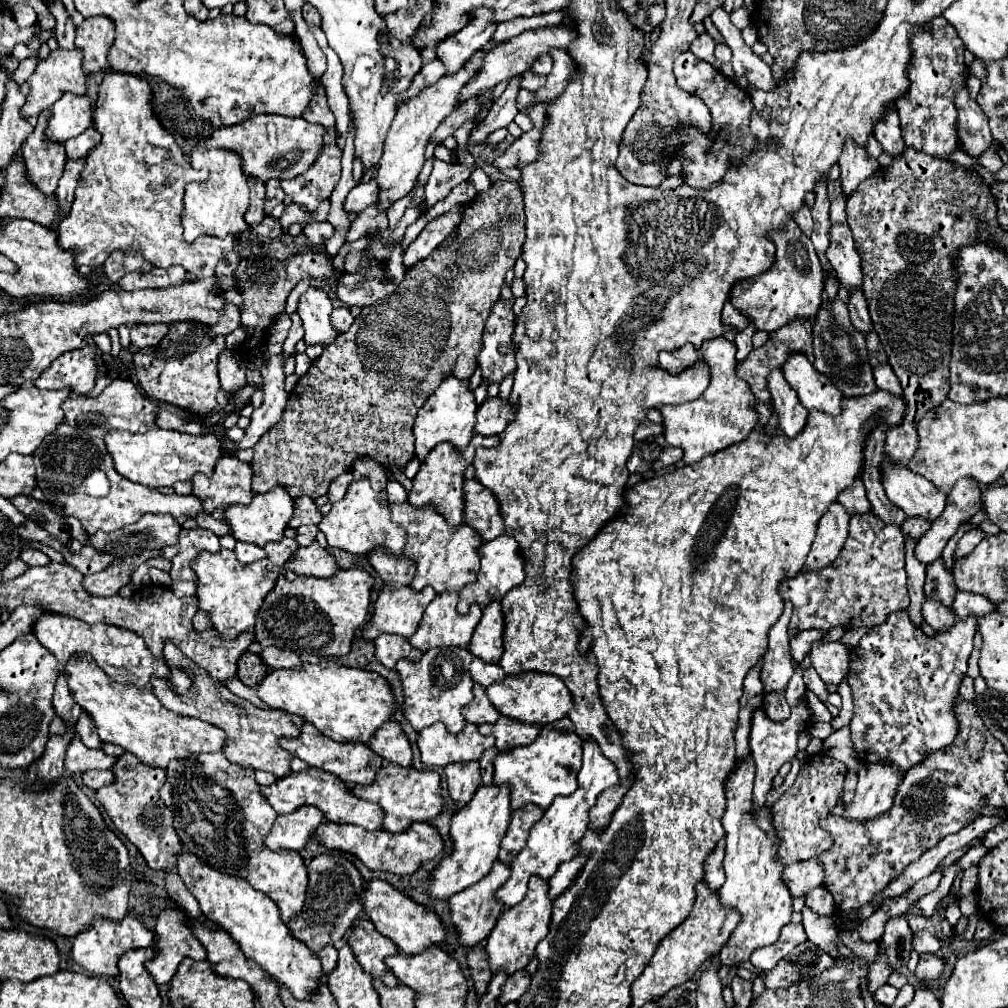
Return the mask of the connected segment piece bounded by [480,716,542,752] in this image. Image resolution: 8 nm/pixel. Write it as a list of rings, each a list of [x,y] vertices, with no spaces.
[[[500,716],[494,724],[482,724],[482,734],[492,734],[496,738],[498,750],[510,750],[516,746],[532,744],[534,738],[540,734],[540,724],[522,724],[520,720],[508,720],[506,716]]]

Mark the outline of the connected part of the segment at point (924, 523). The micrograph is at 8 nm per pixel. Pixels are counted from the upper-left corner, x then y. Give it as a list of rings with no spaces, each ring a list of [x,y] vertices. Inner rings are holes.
[[[916,516],[916,518],[906,518],[904,524],[902,524],[902,532],[910,532],[910,536],[916,536],[920,538],[928,528],[930,528],[930,520],[928,518],[922,518],[922,516]]]

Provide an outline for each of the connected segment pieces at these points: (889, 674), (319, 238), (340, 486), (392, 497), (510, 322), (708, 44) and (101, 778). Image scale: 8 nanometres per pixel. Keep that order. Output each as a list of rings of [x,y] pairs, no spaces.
[[[902,610],[892,612],[884,624],[874,626],[860,640],[860,644],[850,650],[850,672],[846,676],[854,698],[854,718],[850,722],[850,730],[856,754],[864,764],[888,760],[894,768],[906,772],[914,764],[922,762],[930,750],[940,750],[952,744],[958,732],[954,700],[966,674],[974,632],[976,620],[956,620],[956,624],[946,632],[938,632],[934,638],[928,638],[918,632],[914,624],[910,624],[906,610]]]
[[[310,222],[304,226],[304,236],[314,250],[320,250],[334,236],[334,226],[330,222]]]
[[[346,471],[333,480],[329,486],[329,502],[334,504],[340,501],[344,497],[344,494],[346,493],[346,490],[352,481],[353,475],[351,471]]]
[[[390,480],[388,486],[386,486],[386,490],[388,490],[388,500],[390,500],[390,503],[408,502],[408,492],[406,492],[406,488],[400,482]]]
[[[498,300],[498,306],[492,308],[486,320],[484,348],[478,356],[482,378],[488,384],[500,384],[506,374],[516,369],[511,340],[514,322],[513,301]]]
[[[698,38],[698,40],[692,44],[690,52],[694,52],[694,54],[696,54],[698,58],[702,58],[702,60],[714,64],[716,68],[720,68],[722,62],[714,56],[714,46],[716,46],[716,44],[714,44],[712,38]]]
[[[90,770],[90,772],[82,774],[82,780],[92,790],[98,790],[98,788],[108,786],[108,784],[114,782],[114,772],[112,770]]]

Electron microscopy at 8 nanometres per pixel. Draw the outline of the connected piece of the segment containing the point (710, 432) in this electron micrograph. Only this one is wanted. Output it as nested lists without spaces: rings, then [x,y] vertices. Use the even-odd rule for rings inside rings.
[[[714,338],[714,340],[706,340],[706,344],[702,344],[700,350],[694,350],[690,344],[682,346],[678,352],[662,352],[660,354],[660,362],[662,368],[666,368],[668,372],[680,372],[686,366],[694,364],[696,360],[706,360],[712,368],[710,372],[710,386],[706,388],[706,392],[696,398],[690,400],[686,404],[678,404],[678,406],[662,406],[662,418],[664,418],[664,438],[666,442],[680,446],[684,450],[684,462],[686,464],[694,464],[700,462],[704,456],[720,452],[732,444],[744,442],[750,432],[756,428],[760,414],[756,412],[756,398],[750,392],[748,384],[744,380],[740,380],[734,372],[734,364],[736,364],[736,346],[734,342],[728,342],[726,338]]]

